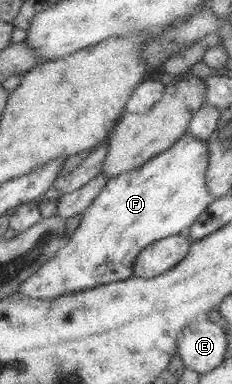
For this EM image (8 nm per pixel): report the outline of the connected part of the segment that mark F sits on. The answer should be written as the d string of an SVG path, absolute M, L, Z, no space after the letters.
M184 133L170 148L150 157L144 164L110 177L90 206L81 212L78 226L68 236L69 239L46 264L40 265L30 274L30 277L18 287L16 294L26 296L30 300L52 300L70 292L80 292L132 276L132 264L142 249L166 236L186 232L215 199L206 188L207 164L207 142L190 133Z

